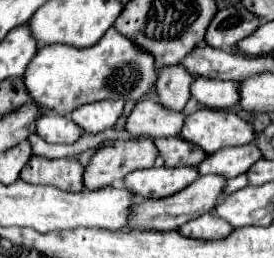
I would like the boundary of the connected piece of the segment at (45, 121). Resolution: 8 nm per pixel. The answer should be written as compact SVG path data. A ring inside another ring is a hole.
M41 114L35 120L35 132L49 144L73 144L79 138L81 128L65 116Z

